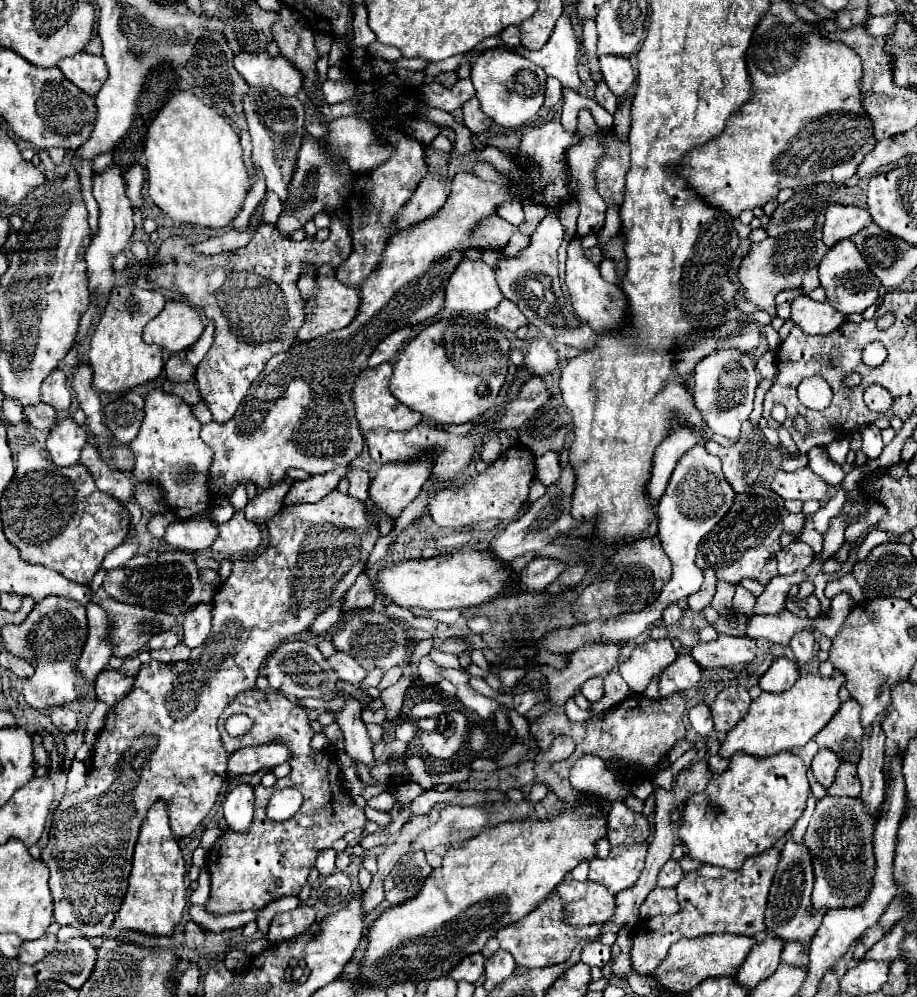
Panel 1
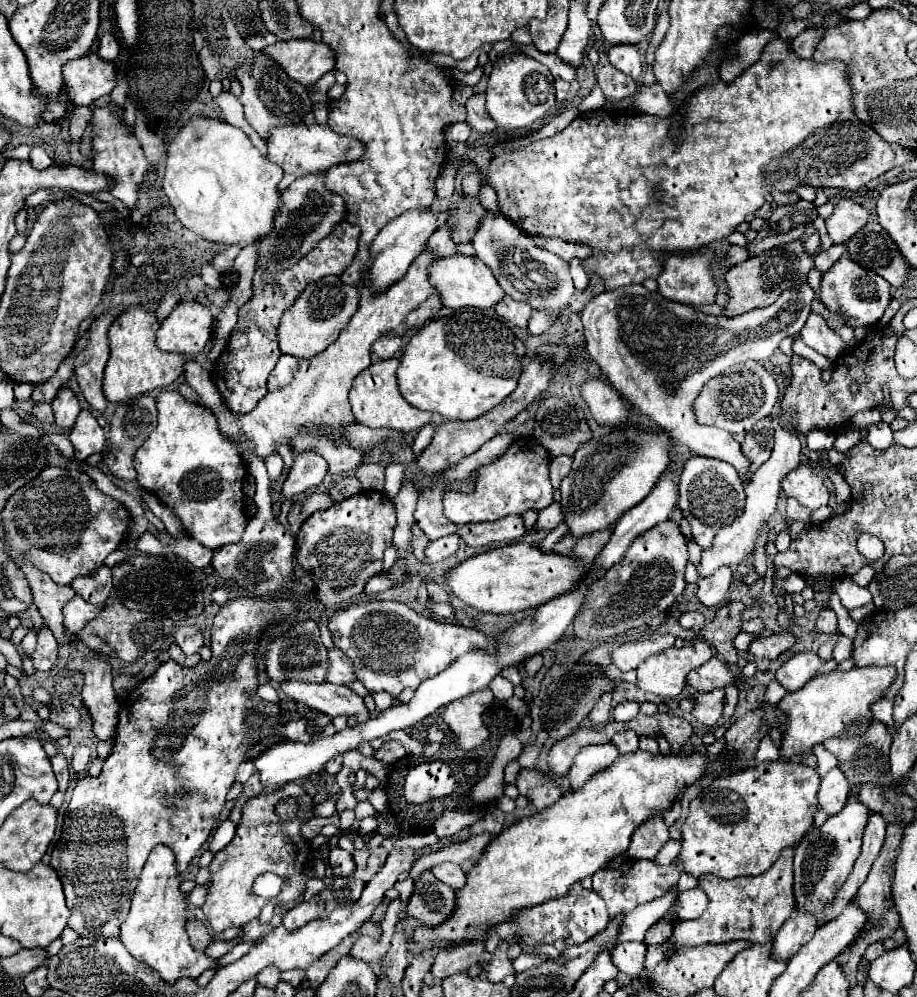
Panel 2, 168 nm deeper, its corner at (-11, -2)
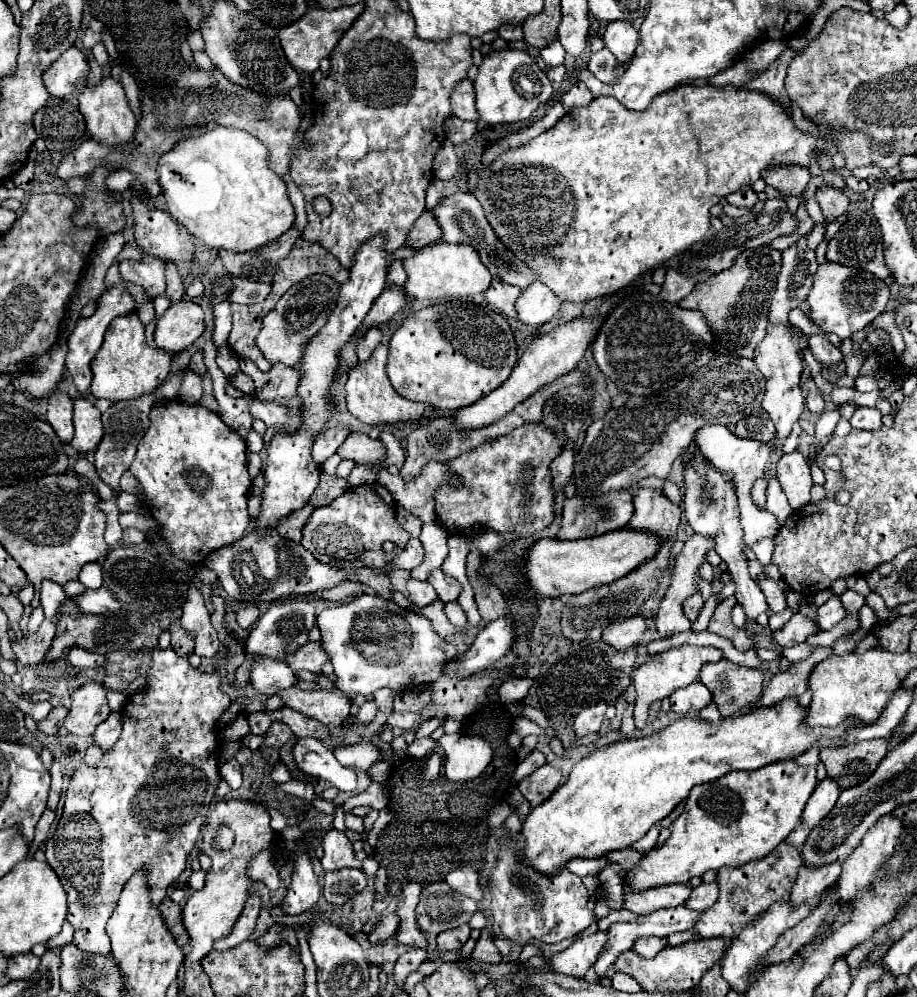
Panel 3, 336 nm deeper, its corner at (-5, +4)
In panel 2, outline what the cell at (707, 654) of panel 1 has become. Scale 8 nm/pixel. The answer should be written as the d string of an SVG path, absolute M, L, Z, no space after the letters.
M774 634L768 638L754 638L750 642L750 646L746 648L746 654L754 660L758 658L768 658L774 660L778 658L784 650L788 650L794 644L794 636L792 634Z

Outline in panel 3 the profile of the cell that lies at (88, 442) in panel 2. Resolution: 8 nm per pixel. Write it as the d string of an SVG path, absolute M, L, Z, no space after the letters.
M86 398L74 400L74 428L76 428L76 434L72 440L72 448L82 454L96 450L104 430L102 430L98 408Z

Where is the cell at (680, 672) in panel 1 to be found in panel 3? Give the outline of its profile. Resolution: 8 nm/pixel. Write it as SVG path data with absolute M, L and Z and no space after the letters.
M730 660L706 664L700 672L702 684L714 694L722 716L734 716L758 702L764 686L762 670L742 668Z

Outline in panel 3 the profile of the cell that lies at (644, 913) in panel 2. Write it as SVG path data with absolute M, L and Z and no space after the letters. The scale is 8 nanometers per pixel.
M596 932L592 936L582 936L580 940L576 940L564 952L554 954L550 958L550 966L554 968L554 972L584 978L588 968L594 966L594 960L598 956L596 952L602 948L604 942L606 942L606 932Z

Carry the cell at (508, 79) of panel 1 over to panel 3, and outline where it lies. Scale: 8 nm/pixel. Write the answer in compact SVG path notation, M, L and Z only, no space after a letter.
M498 50L490 52L482 64L478 66L478 76L474 80L474 94L476 94L476 108L480 118L490 124L514 124L530 118L530 114L540 106L546 104L552 96L552 84L546 74L538 68L536 58L522 50Z

